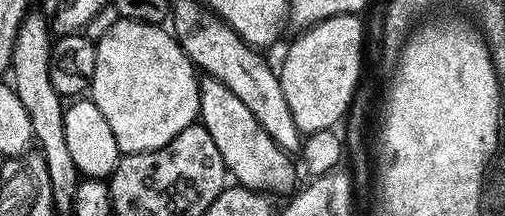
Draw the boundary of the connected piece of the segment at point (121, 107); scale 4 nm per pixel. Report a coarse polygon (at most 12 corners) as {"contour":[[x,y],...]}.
{"contour":[[119,19],[89,92],[120,153],[200,119],[201,79],[166,27]]}

